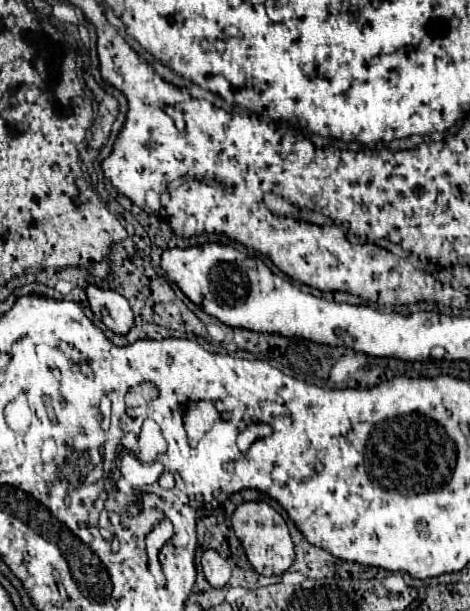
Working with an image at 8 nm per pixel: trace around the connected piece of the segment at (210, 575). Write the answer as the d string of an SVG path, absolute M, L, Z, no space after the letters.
M206 550L204 552L202 568L204 568L206 580L214 588L222 588L230 580L230 566L228 566L228 562L216 550Z

